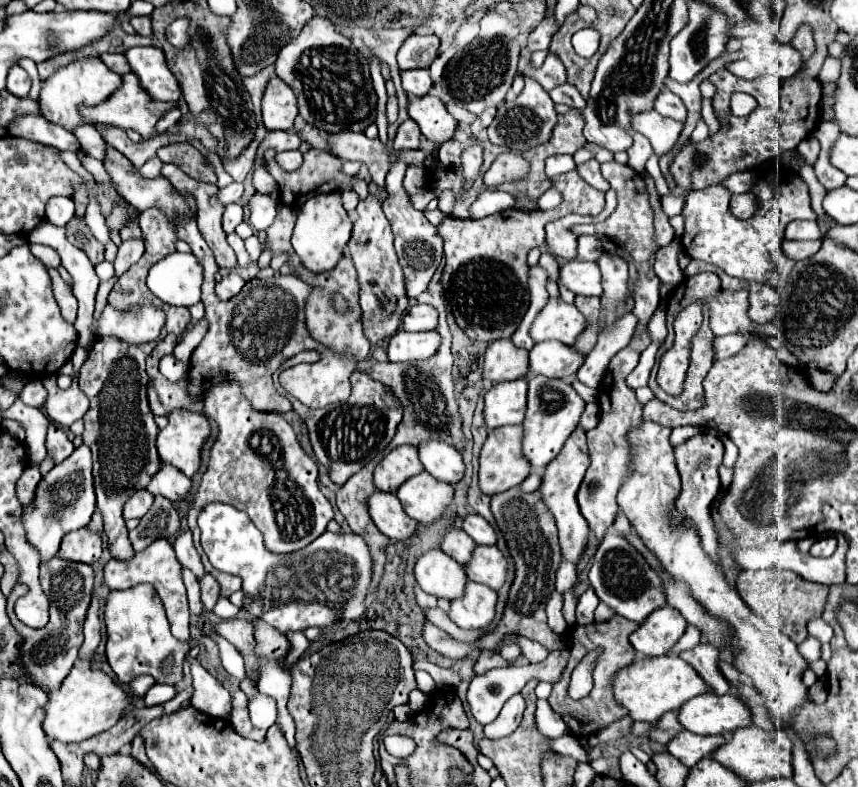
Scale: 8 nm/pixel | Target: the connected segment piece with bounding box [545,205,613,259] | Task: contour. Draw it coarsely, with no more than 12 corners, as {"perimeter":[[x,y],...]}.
{"perimeter":[[613,205],[597,217],[565,215],[545,225],[547,245],[555,257],[575,259],[575,225],[599,223]]}

